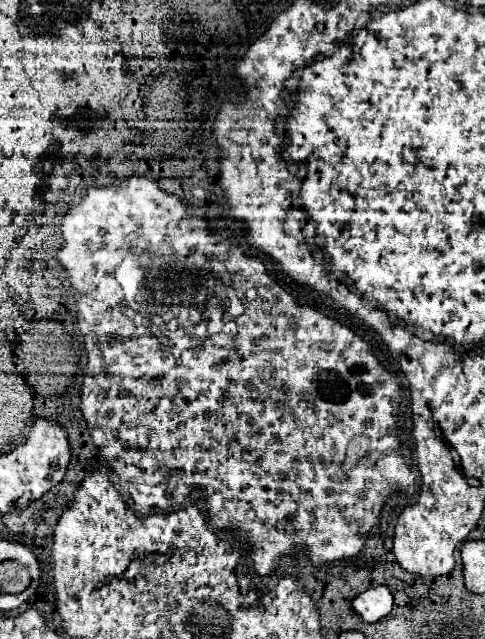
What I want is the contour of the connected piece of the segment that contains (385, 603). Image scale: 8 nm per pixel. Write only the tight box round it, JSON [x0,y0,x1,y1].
[353,585,393,623]

